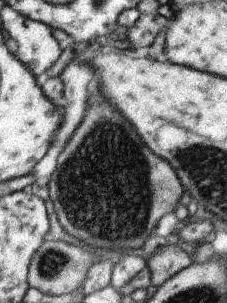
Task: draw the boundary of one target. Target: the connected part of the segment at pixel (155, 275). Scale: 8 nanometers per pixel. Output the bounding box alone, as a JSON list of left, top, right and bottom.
[145,245,192,287]

